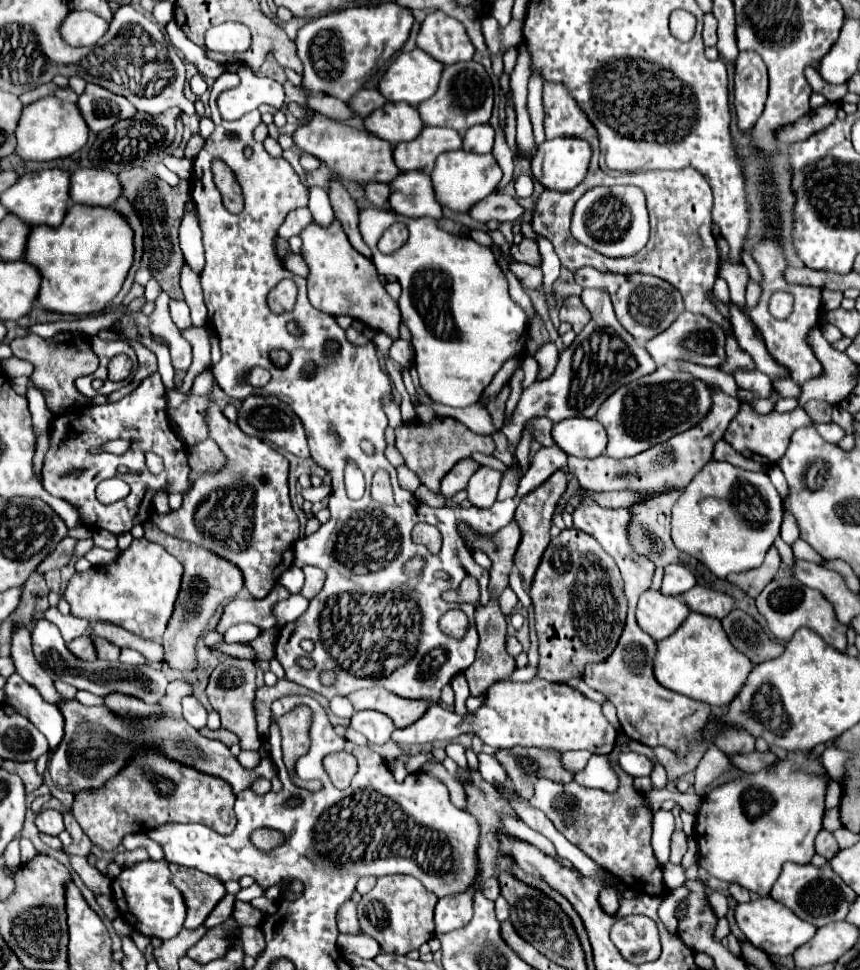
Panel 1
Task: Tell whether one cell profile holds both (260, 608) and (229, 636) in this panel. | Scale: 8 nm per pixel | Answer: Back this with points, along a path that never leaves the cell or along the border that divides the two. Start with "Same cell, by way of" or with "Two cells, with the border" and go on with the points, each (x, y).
Two cells, with the border (223, 634), (225, 633), (225, 631), (227, 631), (227, 629), (230, 629), (233, 625), (236, 624), (253, 624), (257, 627), (260, 627), (262, 630)

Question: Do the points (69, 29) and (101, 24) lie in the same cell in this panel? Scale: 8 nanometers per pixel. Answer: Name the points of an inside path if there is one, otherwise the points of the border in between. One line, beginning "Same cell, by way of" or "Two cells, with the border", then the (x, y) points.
Same cell, by way of (85, 25)

